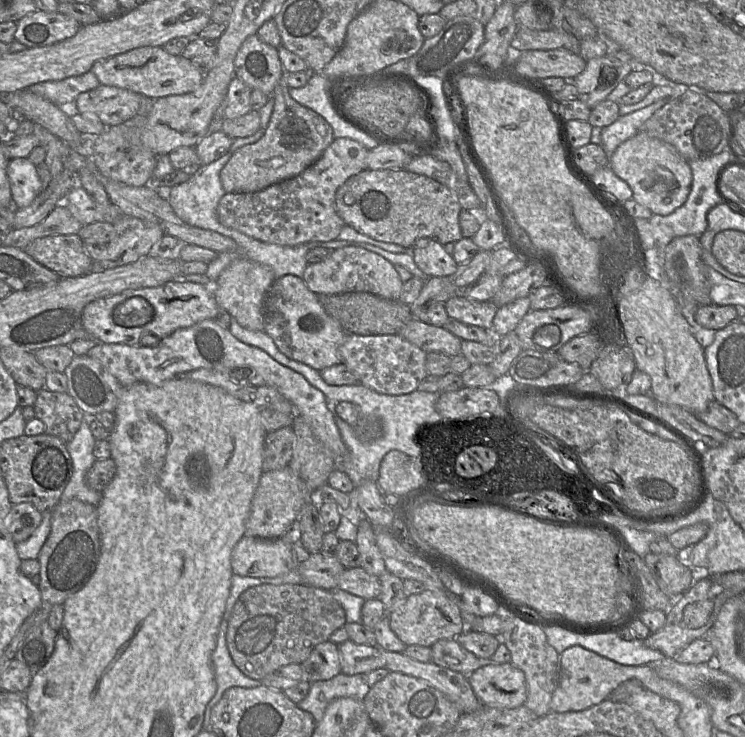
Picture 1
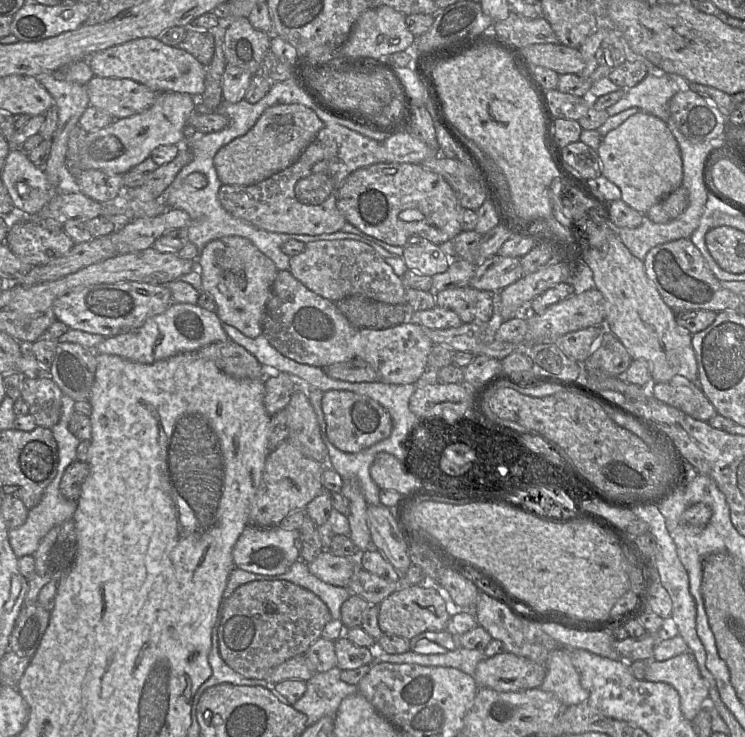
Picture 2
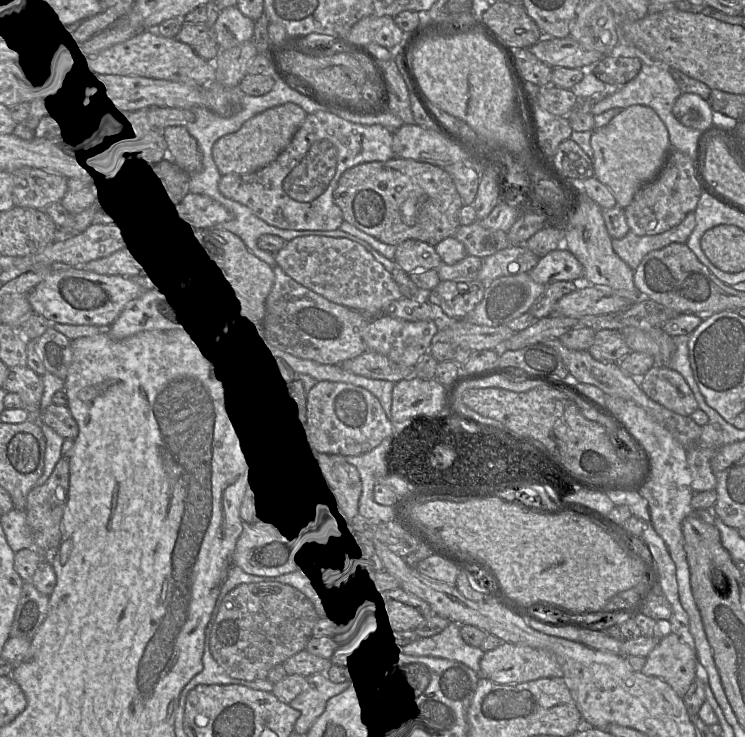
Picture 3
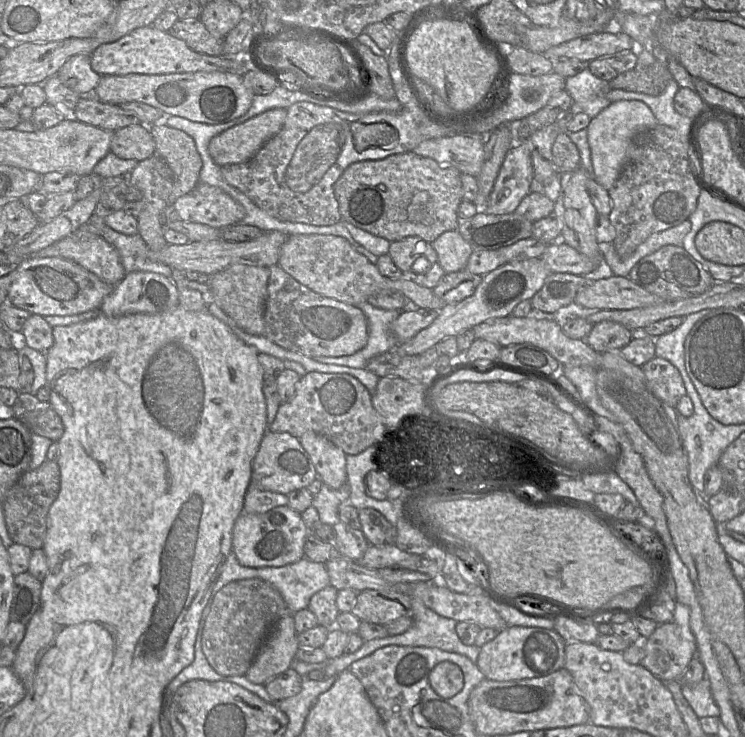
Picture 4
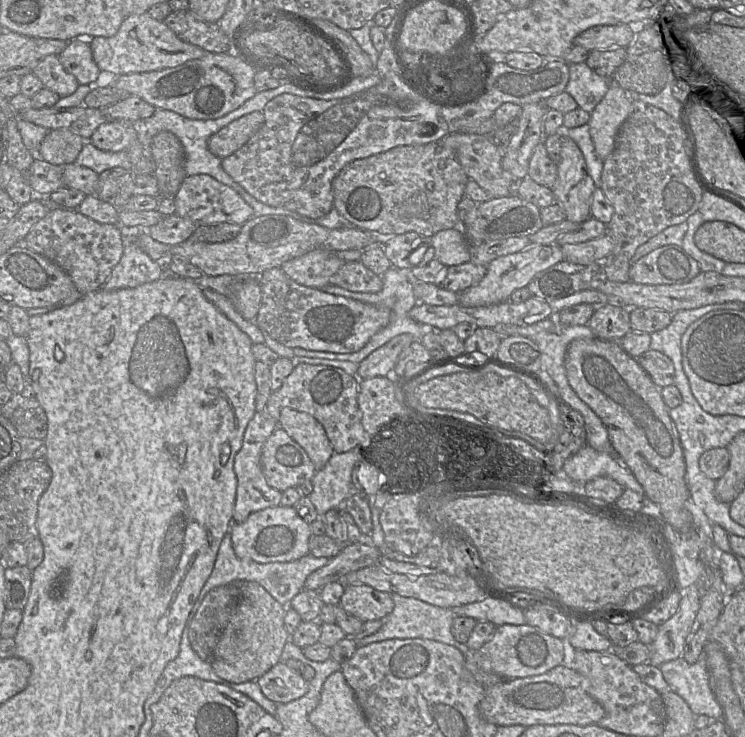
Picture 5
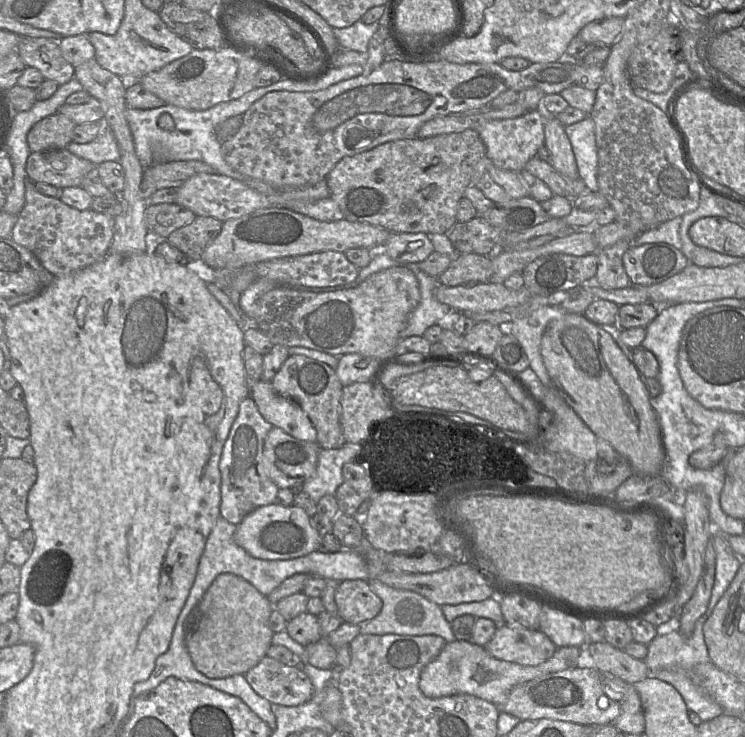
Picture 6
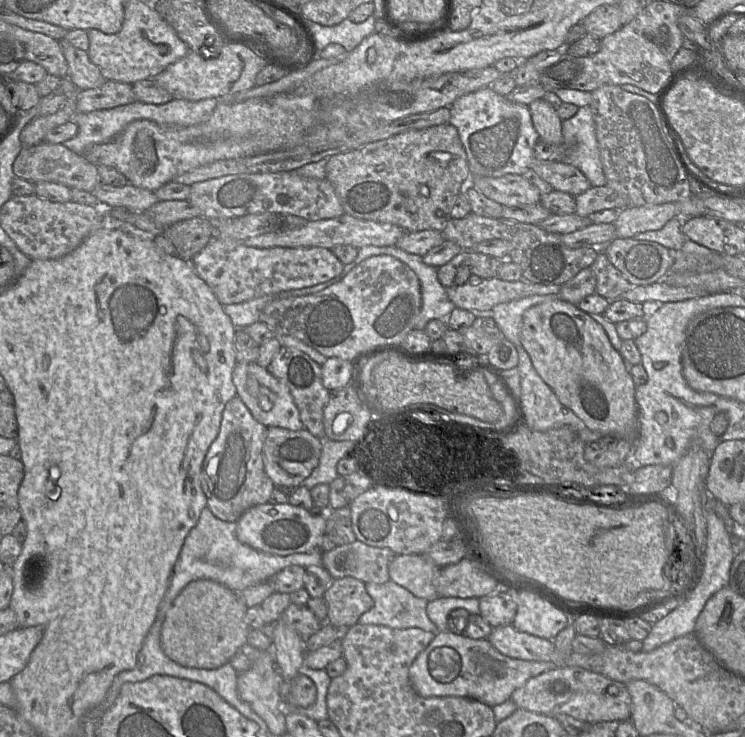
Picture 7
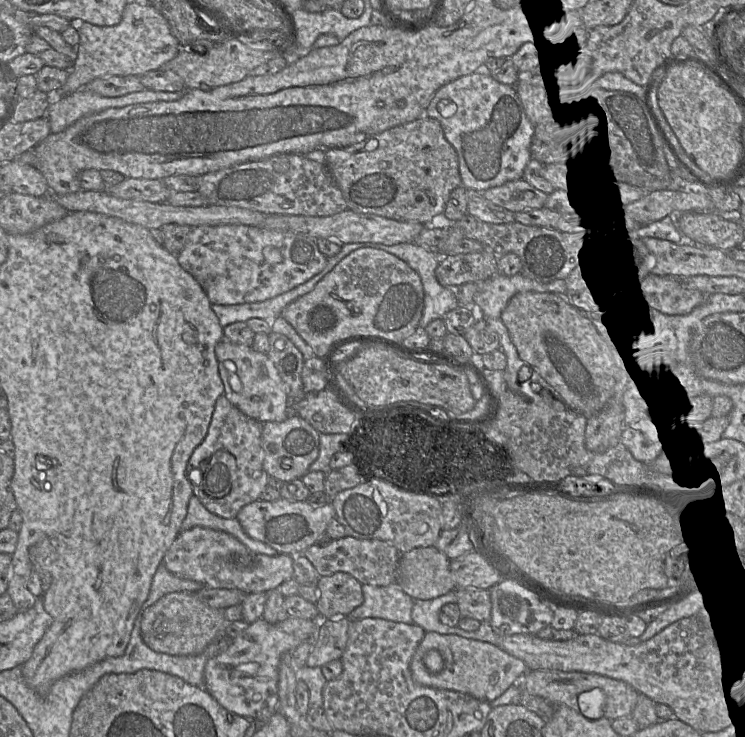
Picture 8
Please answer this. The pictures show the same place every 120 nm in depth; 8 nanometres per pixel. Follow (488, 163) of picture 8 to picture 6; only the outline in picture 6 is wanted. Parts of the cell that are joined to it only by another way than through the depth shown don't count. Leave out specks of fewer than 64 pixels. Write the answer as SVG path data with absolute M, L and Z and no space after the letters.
M537 109L516 118L488 121L475 130L485 145L485 155L496 167L521 172L526 163L536 156L537 150L544 145L544 124L553 116L557 114L547 114L543 109Z

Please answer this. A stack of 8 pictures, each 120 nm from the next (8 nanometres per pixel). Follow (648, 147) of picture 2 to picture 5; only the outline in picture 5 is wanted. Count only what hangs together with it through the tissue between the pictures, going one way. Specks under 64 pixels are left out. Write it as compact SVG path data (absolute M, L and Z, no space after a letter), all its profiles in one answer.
M610 85L603 99L590 114L587 125L598 157L603 161L613 151L619 128L632 111L632 101L626 97L625 90L618 85Z

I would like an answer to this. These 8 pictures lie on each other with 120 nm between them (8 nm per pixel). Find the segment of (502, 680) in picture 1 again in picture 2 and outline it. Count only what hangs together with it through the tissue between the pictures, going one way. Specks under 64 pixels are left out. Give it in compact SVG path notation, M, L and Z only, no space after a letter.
M505 651L480 661L473 679L479 688L517 692L540 687L545 675L546 665Z

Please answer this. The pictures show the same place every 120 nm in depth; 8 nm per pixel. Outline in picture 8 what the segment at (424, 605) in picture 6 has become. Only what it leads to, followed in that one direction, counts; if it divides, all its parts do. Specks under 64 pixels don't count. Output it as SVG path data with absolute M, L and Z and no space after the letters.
M397 582L383 587L362 584L362 592L364 601L348 615L351 621L380 618L413 624L411 612L414 599Z

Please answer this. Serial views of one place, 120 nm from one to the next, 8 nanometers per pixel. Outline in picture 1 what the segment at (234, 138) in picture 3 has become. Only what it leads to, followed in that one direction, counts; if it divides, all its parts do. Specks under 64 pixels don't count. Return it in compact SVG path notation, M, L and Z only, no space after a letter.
M283 83L275 89L272 114L263 136L255 143L240 147L221 170L221 183L226 193L258 192L271 185L293 178L316 162L335 139L330 124L315 111L296 102L290 96L289 89Z

